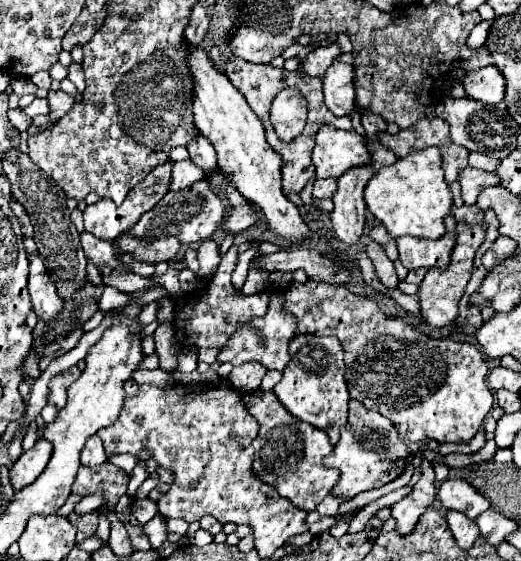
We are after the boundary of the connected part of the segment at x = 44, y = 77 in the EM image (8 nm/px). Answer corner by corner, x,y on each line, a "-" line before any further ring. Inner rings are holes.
40,71
40,73
32,75
32,77
30,77
30,81
32,81
36,87
46,87
46,89
52,89
52,91
60,89
60,81
52,79
48,71

